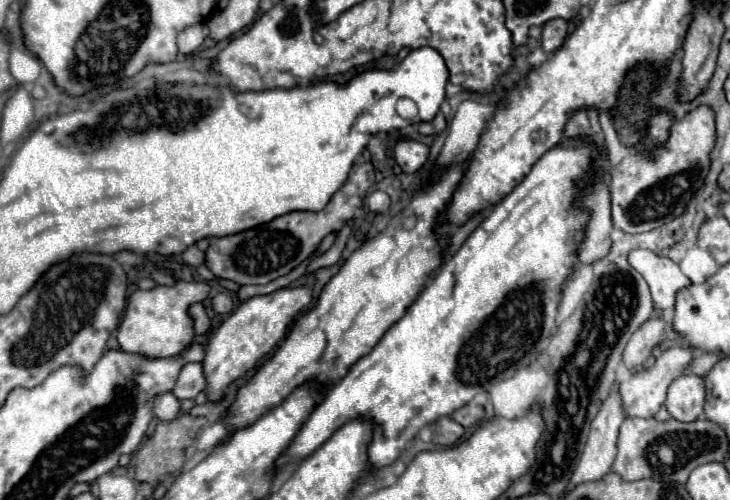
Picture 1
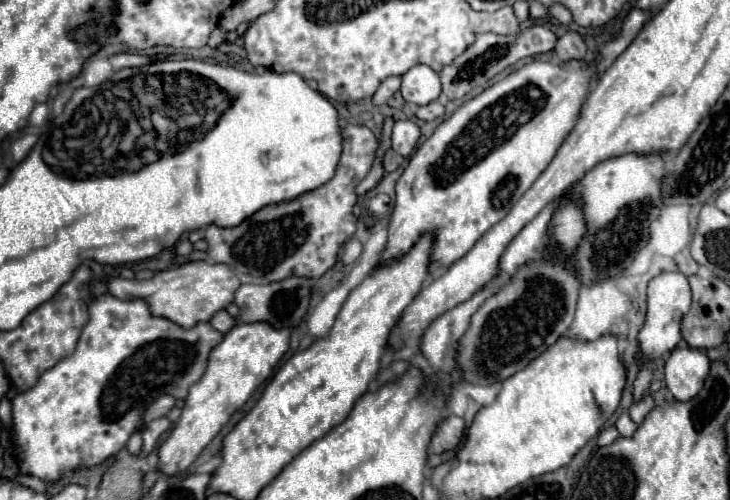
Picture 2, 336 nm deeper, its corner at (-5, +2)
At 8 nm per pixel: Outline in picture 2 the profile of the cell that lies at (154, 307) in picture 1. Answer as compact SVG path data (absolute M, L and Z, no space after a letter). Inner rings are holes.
M195 261L175 269L159 271L147 281L111 279L109 293L117 299L143 299L155 317L165 317L189 329L199 321L209 321L217 311L227 309L233 303L233 293L239 289L239 285L241 281L227 265L209 265L205 261Z

